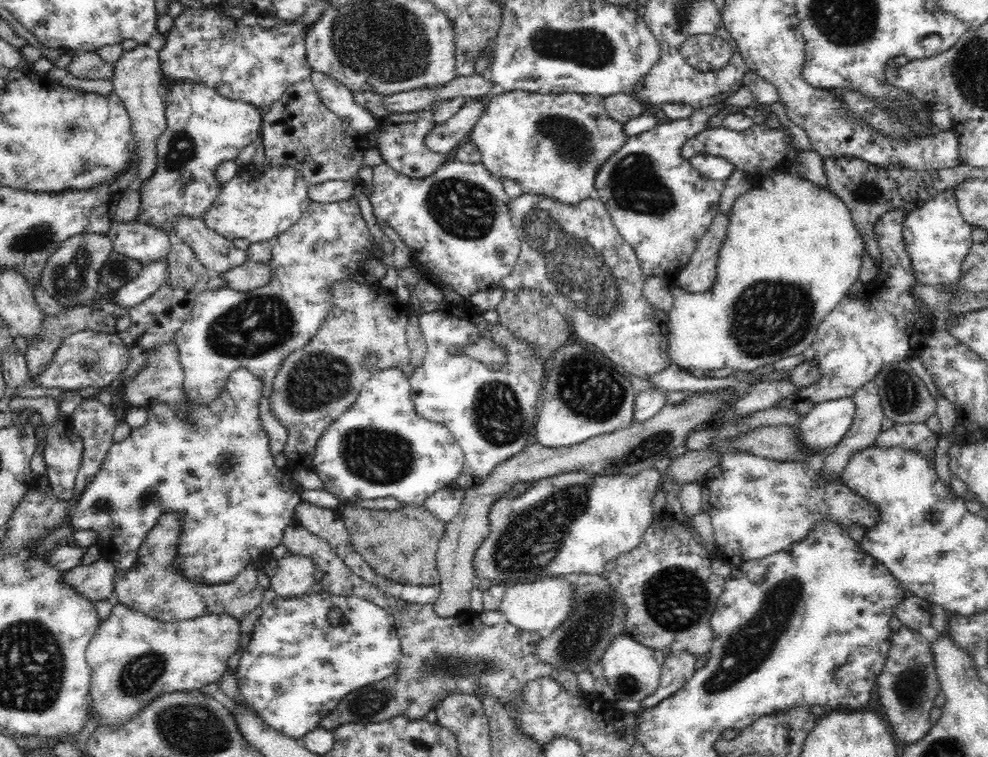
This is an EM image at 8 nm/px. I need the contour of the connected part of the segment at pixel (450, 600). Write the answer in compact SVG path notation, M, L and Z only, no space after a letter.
M731 388L690 392L682 402L665 405L656 416L642 422L634 421L624 430L596 436L586 442L559 449L530 443L518 454L495 466L486 478L465 489L463 505L453 520L445 524L445 531L440 537L436 551L441 586L439 599L433 605L436 616L448 618L470 610L470 591L477 582L473 560L476 550L490 532L490 506L502 496L506 496L516 482L529 485L533 481L564 471L586 471L592 475L635 475L652 466L654 460L668 456L674 448L682 446L692 431L709 425L719 412L732 406L736 399L737 394Z

